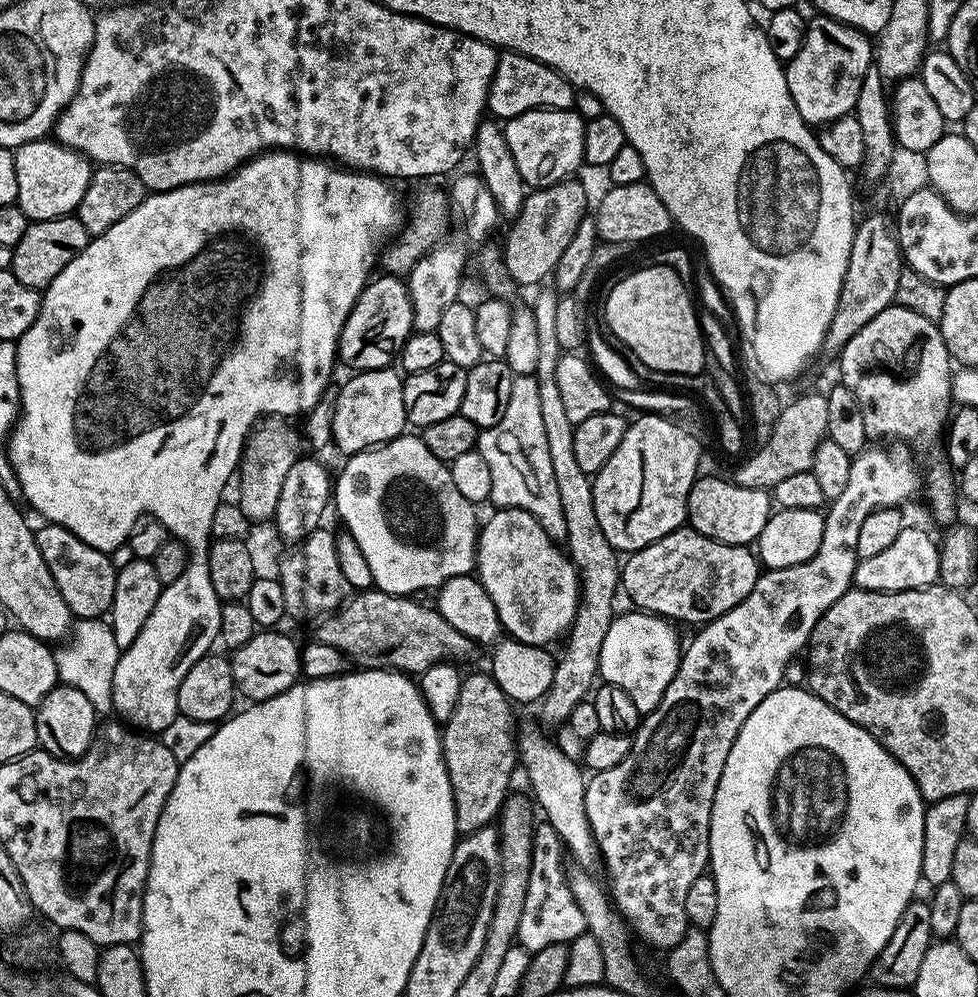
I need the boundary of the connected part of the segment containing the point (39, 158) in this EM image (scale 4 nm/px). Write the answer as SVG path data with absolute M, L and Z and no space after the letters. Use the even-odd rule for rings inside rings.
M55 138L35 140L15 149L14 170L18 174L16 203L28 215L29 221L49 220L75 213L94 171L91 160L82 152L75 152Z

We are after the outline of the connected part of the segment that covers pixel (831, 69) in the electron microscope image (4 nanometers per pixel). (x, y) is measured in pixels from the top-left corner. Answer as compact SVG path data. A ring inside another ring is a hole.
M823 14L813 17L808 20L802 50L787 61L784 73L786 86L790 86L790 98L794 98L794 106L798 106L798 114L802 114L809 126L823 126L855 109L867 68L874 63L874 44L865 33L849 24Z

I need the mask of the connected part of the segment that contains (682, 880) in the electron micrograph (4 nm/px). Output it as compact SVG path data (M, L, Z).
M896 442L891 446L863 448L859 454L852 457L850 479L846 481L842 494L838 494L838 498L830 501L824 512L824 533L822 534L822 546L818 546L818 554L814 554L814 558L810 558L798 566L770 568L761 571L760 577L754 582L754 590L750 590L750 594L746 594L746 598L742 598L742 602L738 602L738 606L726 610L726 614L722 614L717 620L703 625L697 631L700 633L689 644L687 641L680 657L678 670L674 674L670 686L666 686L666 694L662 694L662 702L658 702L654 711L647 713L641 719L640 727L632 736L630 754L626 754L626 758L622 758L622 762L618 762L618 766L610 766L610 770L597 772L587 781L586 818L590 822L590 830L594 834L596 845L600 851L602 868L604 864L605 870L608 871L606 884L610 889L610 899L615 905L615 910L626 921L627 927L635 935L637 932L646 943L653 944L654 947L661 948L661 950L667 950L678 946L678 942L682 942L682 938L688 933L690 925L686 918L686 893L690 890L690 882L694 882L694 878L705 875L706 869L709 867L710 814L714 806L714 794L718 790L718 778L722 778L722 766L726 766L726 754L730 754L730 746L734 746L734 738L738 738L738 730L742 730L742 722L746 722L746 718L750 718L750 714L754 714L754 706L758 706L758 702L762 702L762 698L766 698L775 688L779 688L785 683L784 675L788 665L793 663L795 657L792 655L795 652L803 653L805 651L808 641L812 639L812 631L818 618L822 618L822 614L826 614L826 610L830 610L830 606L834 606L834 602L838 602L838 598L842 598L842 594L846 594L849 588L853 587L856 578L856 561L858 560L858 534L862 531L862 522L866 522L866 517L874 514L874 510L879 508L904 506L904 503L915 492L917 495L921 491L922 472L921 469L916 469L916 460L912 455L914 452L911 447Z

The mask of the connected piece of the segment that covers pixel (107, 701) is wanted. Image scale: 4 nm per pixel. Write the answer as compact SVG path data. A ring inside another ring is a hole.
M100 618L95 620L77 619L73 623L70 635L54 652L59 683L69 684L74 690L82 690L82 694L86 694L86 698L90 698L90 706L94 706L97 714L111 713L113 711L114 666L118 666L121 651L118 642L114 642L111 623Z

